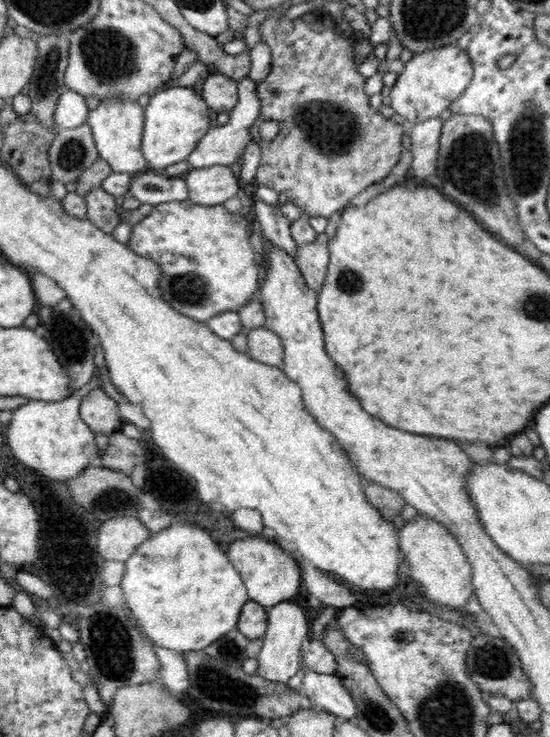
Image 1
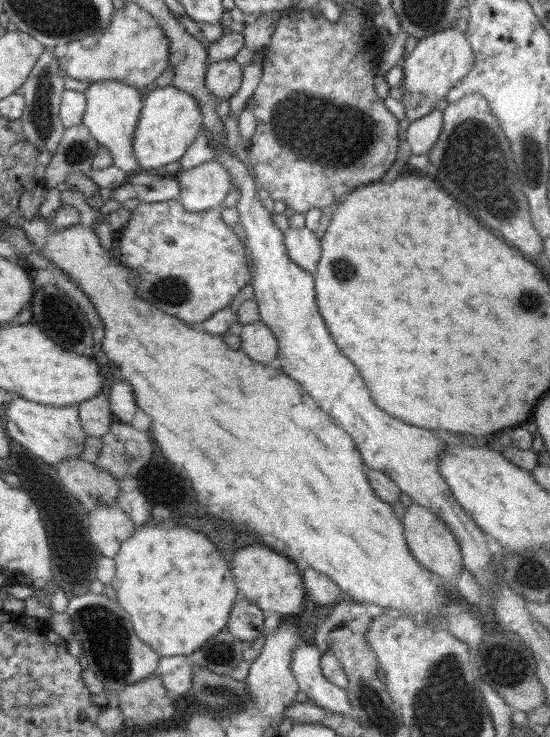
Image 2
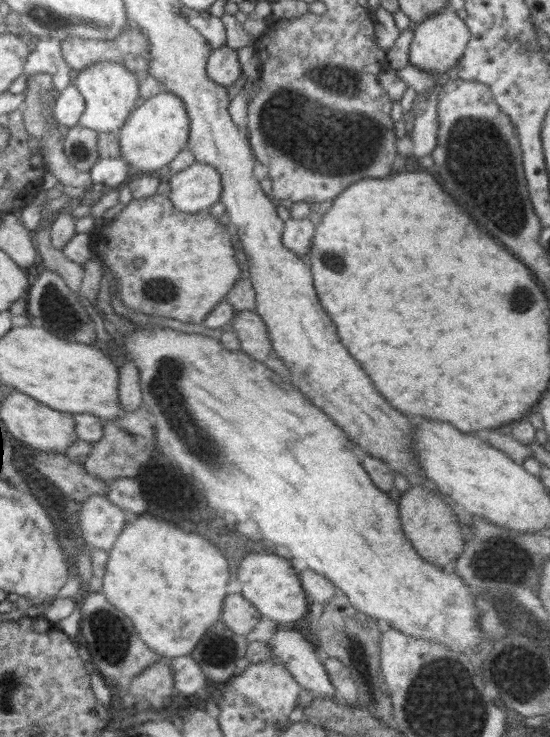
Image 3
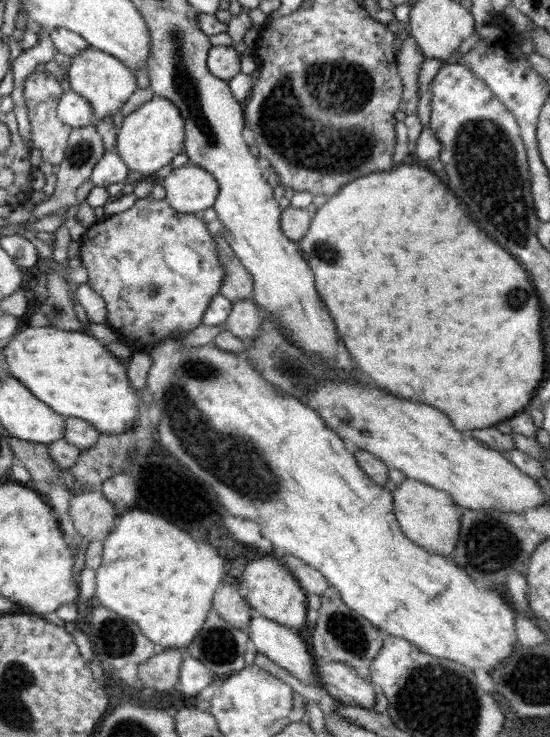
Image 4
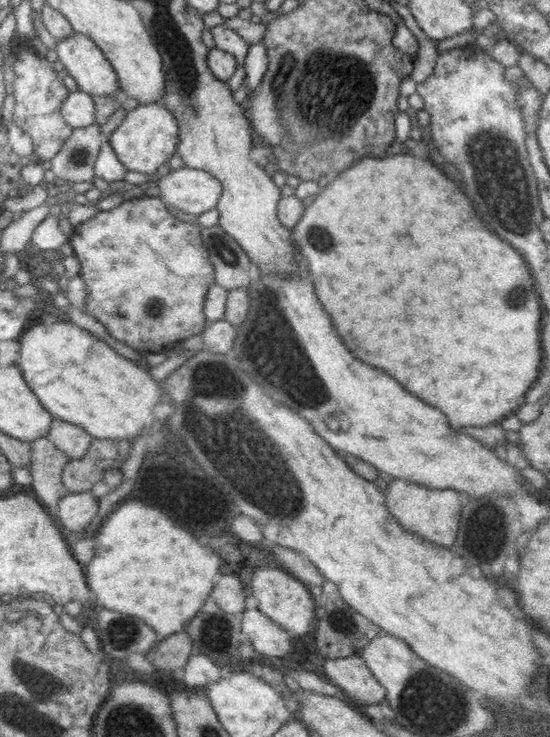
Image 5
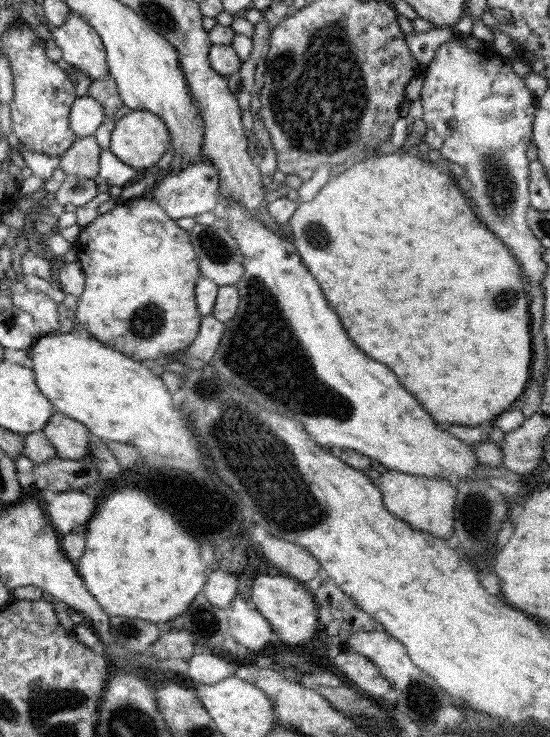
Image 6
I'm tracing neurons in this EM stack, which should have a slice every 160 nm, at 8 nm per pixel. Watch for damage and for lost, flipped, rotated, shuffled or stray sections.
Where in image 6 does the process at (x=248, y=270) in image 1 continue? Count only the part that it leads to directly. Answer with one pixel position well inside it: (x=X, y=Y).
(x=141, y=271)

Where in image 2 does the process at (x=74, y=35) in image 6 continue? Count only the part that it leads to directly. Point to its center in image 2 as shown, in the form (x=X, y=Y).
(x=113, y=109)

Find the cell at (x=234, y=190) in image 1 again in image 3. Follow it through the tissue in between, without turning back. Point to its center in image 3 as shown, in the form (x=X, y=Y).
(x=195, y=189)

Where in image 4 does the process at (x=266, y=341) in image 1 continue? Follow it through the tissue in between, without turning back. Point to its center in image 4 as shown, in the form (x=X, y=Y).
(x=243, y=321)

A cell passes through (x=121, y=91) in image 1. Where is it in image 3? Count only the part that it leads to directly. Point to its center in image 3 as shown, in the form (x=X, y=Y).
(x=131, y=49)

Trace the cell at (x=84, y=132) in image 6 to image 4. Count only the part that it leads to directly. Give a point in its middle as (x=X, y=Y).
(x=75, y=111)

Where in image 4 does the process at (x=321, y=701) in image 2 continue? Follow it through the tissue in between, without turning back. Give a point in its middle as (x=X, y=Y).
(x=273, y=640)

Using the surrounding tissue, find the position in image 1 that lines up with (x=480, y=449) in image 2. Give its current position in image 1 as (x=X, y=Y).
(x=483, y=450)

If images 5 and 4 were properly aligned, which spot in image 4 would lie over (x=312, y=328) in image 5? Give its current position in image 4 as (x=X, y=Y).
(x=313, y=331)

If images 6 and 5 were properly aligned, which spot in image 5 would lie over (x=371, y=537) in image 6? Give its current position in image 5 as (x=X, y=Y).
(x=370, y=540)

